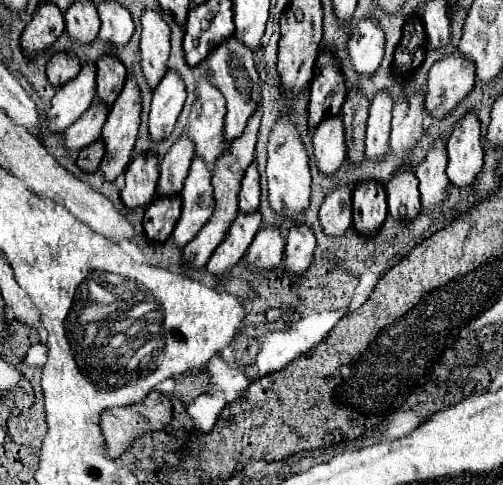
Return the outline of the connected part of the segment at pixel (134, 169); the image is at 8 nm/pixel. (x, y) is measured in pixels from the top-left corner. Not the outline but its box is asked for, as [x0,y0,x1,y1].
[121,154,159,210]

